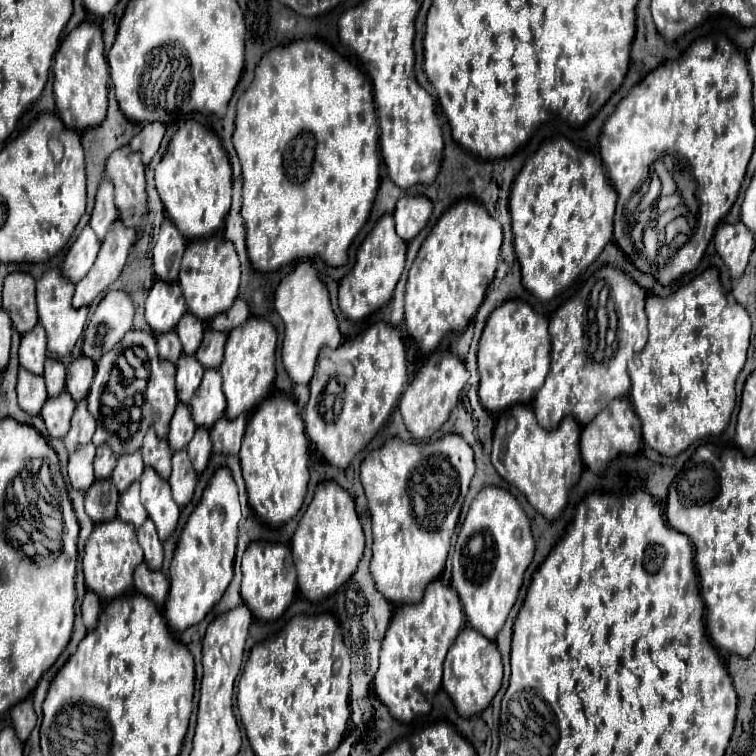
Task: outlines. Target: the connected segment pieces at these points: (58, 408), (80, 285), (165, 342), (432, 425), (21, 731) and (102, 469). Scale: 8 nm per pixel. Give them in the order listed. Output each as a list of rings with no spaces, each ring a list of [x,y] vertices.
[[[68,391],[60,393],[58,397],[50,397],[44,403],[40,415],[52,437],[64,437],[68,433],[74,409],[76,409],[76,401],[70,397]]]
[[[120,219],[112,223],[110,231],[102,241],[96,263],[92,265],[88,275],[76,283],[76,293],[72,299],[74,307],[90,305],[100,293],[108,289],[108,285],[112,285],[118,279],[136,241],[138,241],[136,229],[128,229]]]
[[[174,331],[158,333],[156,343],[158,343],[158,355],[162,355],[166,361],[176,363],[178,357],[182,355],[182,343],[178,341],[178,335]]]
[[[450,349],[436,351],[428,357],[428,361],[420,367],[414,381],[408,385],[400,399],[400,413],[404,417],[404,425],[414,439],[428,439],[436,433],[442,423],[448,419],[450,411],[458,401],[458,393],[468,383],[470,373],[460,357],[456,357]]]
[[[28,697],[28,699],[20,701],[18,705],[14,705],[10,715],[12,715],[12,725],[14,725],[20,741],[26,741],[30,731],[36,725],[36,713],[34,713],[34,707],[32,707],[32,697]]]
[[[108,443],[100,445],[96,449],[96,459],[94,459],[94,475],[96,479],[110,479],[112,471],[114,471],[114,465],[116,465],[116,455],[114,451],[110,449]]]

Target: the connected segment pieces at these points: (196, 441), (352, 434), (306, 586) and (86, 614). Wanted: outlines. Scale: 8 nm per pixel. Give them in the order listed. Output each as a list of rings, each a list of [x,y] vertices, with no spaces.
[[[198,427],[192,441],[188,443],[188,453],[190,453],[190,461],[194,465],[194,469],[198,473],[204,471],[208,459],[210,459],[210,451],[212,451],[212,445],[210,445],[210,437],[208,437],[208,429],[206,427]]]
[[[378,321],[340,347],[324,347],[318,355],[314,377],[310,381],[310,401],[304,413],[304,425],[310,441],[334,467],[346,469],[368,441],[386,423],[406,389],[406,347],[396,327]]]
[[[334,481],[318,483],[314,499],[302,515],[290,541],[290,549],[298,573],[298,589],[306,599],[320,601],[346,583],[364,553],[364,533],[354,509],[352,495]]]
[[[86,591],[84,601],[82,601],[82,621],[86,629],[94,629],[98,615],[100,615],[100,599],[94,591]]]

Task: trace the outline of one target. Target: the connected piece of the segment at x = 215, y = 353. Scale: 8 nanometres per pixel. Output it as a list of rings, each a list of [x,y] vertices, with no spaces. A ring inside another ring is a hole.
[[[206,327],[204,339],[202,339],[202,343],[196,351],[196,357],[198,357],[198,361],[202,363],[204,369],[210,369],[210,367],[218,369],[218,365],[222,363],[224,345],[226,345],[226,333]]]

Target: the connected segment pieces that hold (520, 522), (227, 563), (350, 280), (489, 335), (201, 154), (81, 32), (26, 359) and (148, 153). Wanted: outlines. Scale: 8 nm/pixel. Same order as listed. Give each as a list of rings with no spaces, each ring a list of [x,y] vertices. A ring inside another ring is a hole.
[[[484,487],[470,505],[454,547],[452,587],[456,589],[466,621],[486,639],[496,639],[518,597],[526,567],[534,557],[530,521],[516,497],[500,487]]]
[[[218,467],[206,485],[200,503],[188,517],[178,547],[170,565],[170,593],[164,605],[164,615],[172,631],[184,631],[200,623],[206,613],[220,601],[234,571],[236,533],[240,523],[238,487],[228,467]]]
[[[386,213],[378,219],[374,229],[368,233],[364,243],[360,245],[352,271],[340,281],[338,303],[342,313],[350,321],[360,321],[362,317],[386,305],[392,299],[394,287],[404,271],[404,259],[406,259],[406,243],[394,233],[394,217]]]
[[[520,299],[502,301],[490,315],[478,343],[478,395],[486,411],[496,413],[516,403],[532,403],[550,371],[548,319]]]
[[[186,121],[170,139],[170,145],[156,167],[156,189],[168,217],[186,239],[208,237],[224,225],[232,195],[232,169],[220,137],[196,123]]]
[[[82,21],[76,29],[72,29],[66,39],[60,43],[54,55],[54,97],[56,97],[56,113],[64,121],[66,127],[84,131],[88,127],[96,127],[106,117],[108,105],[108,63],[104,57],[104,41],[102,29],[94,21]]]
[[[38,323],[30,333],[22,335],[20,343],[20,365],[30,373],[42,375],[46,361],[46,333]]]
[[[146,123],[142,127],[142,131],[130,141],[130,147],[134,151],[142,153],[144,165],[148,165],[152,161],[152,157],[156,155],[156,151],[160,149],[162,135],[164,135],[164,125],[162,123]]]

